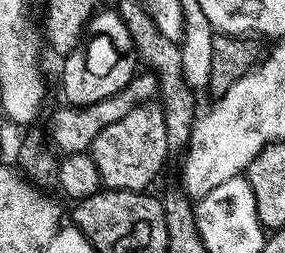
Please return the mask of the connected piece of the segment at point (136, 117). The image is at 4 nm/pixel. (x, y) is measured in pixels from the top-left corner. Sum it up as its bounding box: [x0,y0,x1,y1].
[89,101,169,191]

